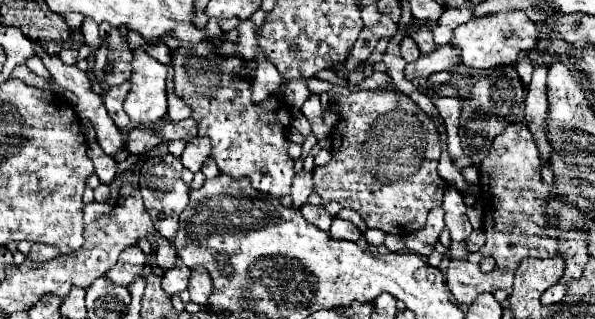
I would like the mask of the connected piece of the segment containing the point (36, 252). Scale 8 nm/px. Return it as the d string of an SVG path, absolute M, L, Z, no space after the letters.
M32 245L30 253L26 255L30 261L52 261L56 257L56 247L48 247L48 245Z

